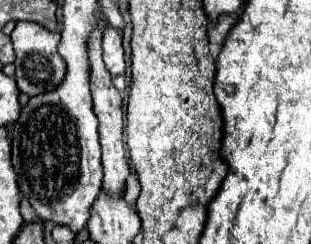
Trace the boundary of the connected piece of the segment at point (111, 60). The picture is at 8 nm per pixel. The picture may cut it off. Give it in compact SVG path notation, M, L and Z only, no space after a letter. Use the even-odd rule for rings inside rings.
M108 25L104 29L102 47L104 47L104 63L106 63L106 69L112 75L124 75L126 63L124 63L124 49L122 49L122 31Z

